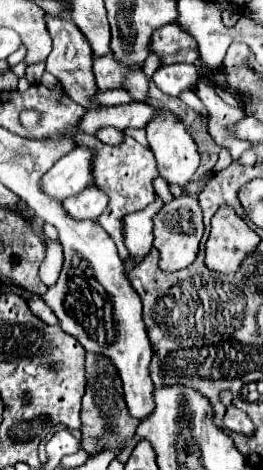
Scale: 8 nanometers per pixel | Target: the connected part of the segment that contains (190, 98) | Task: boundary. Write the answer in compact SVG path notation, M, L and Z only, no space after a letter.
M185 89L185 91L181 91L181 101L185 101L193 111L197 111L197 113L207 113L205 111L205 107L203 107L203 103L199 101L199 97L191 91L191 89Z

